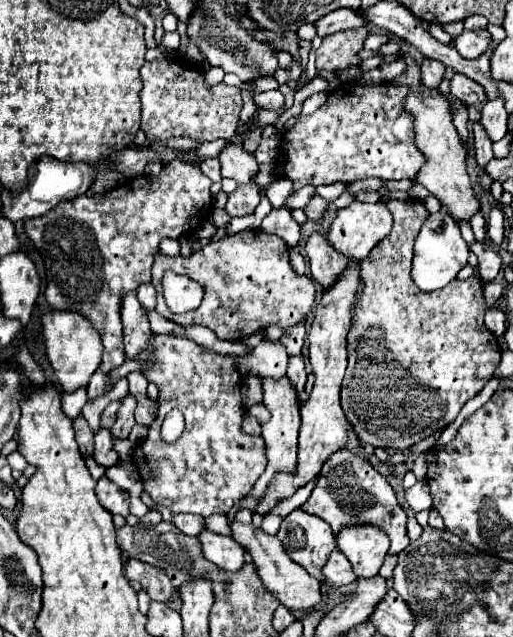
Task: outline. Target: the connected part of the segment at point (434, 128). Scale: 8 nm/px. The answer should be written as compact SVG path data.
M393 54L386 56L383 63L391 63L401 57L407 63L407 71L399 77L395 77L391 83L393 85L405 85L409 87L409 95L405 99L405 111L409 111L413 115L413 129L415 129L415 145L417 149L423 153L425 157L425 167L421 167L421 171L417 173L417 183L421 183L423 187L429 189L431 195L435 195L441 203L445 203L451 211L451 215L461 221L461 219L471 219L471 215L475 211L479 211L479 201L473 193L471 187L471 179L467 175L467 165L465 165L465 147L461 137L457 135L457 129L451 121L451 113L449 113L449 103L441 97L441 95L421 95L419 87L421 87L421 71L419 65L415 63L415 59L407 54Z

